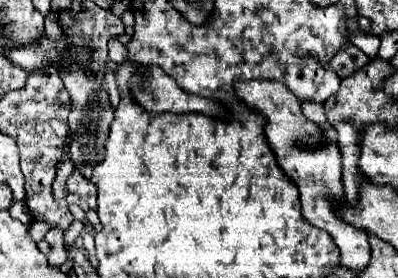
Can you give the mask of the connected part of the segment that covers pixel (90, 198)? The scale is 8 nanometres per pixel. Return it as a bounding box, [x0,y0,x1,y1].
[67,171,97,209]

